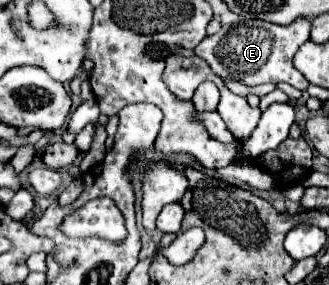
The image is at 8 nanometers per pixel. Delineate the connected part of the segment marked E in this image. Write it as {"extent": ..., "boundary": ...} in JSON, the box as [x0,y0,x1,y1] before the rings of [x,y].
{"extent":[194,18,310,90],"boundary":[[[298,18],[288,26],[278,26],[262,20],[238,22],[222,26],[216,34],[206,36],[196,48],[194,54],[204,58],[216,76],[222,80],[236,80],[246,86],[256,86],[264,82],[288,82],[298,90],[308,88],[308,80],[294,68],[292,58],[298,48],[310,38],[310,20]]]}

